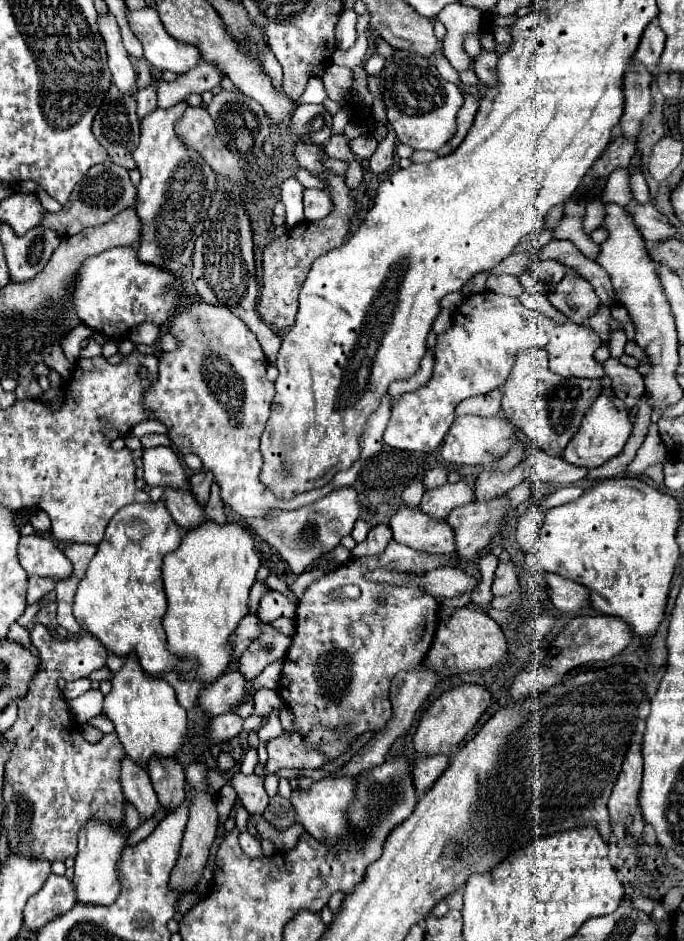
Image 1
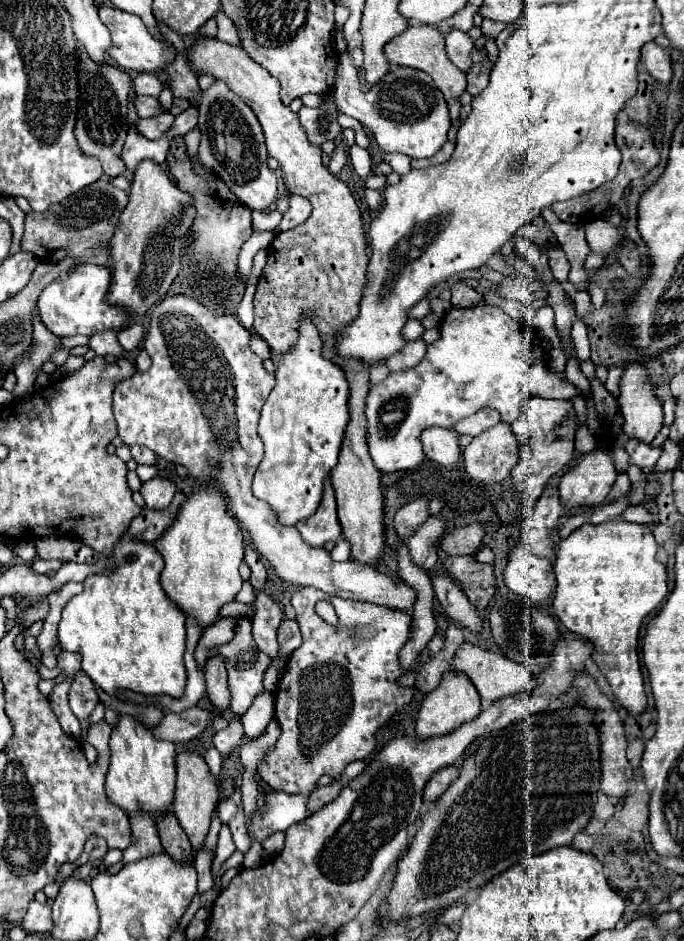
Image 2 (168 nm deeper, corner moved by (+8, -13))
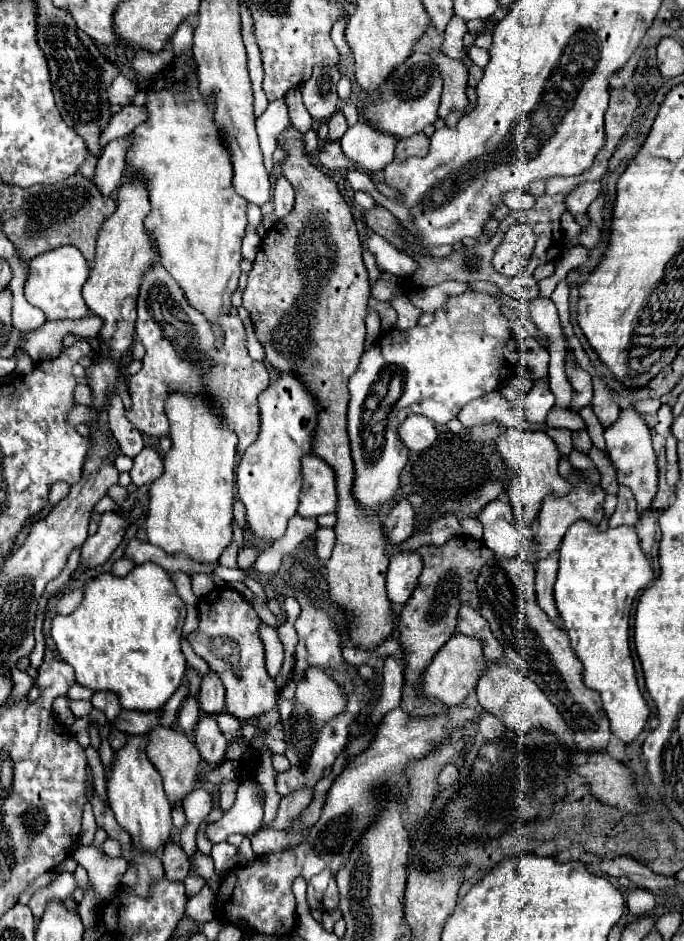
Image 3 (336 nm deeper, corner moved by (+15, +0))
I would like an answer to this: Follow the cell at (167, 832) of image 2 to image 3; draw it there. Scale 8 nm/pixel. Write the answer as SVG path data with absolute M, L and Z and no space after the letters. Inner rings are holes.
M170 841L164 847L162 863L164 863L164 873L170 881L184 881L190 873L190 859L182 853L182 849L176 841Z

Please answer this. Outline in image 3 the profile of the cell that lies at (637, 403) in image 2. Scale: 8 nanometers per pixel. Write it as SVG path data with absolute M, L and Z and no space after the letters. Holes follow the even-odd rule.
M632 409L620 411L618 421L604 431L604 439L606 439L608 455L616 469L618 483L630 487L630 491L634 493L634 499L638 503L638 515L646 513L658 491L658 467L656 467L656 455L652 449L652 435L648 425L636 411Z

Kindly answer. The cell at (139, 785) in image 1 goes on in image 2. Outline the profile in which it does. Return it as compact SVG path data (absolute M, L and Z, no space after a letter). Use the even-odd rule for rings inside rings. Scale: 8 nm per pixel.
M131 812L131 846L123 850L123 864L141 860L155 852L161 852L163 846L157 836L155 820L147 812Z

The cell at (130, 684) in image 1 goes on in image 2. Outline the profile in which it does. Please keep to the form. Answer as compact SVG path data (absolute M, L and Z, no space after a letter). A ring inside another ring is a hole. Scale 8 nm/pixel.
M119 714L119 720L111 732L111 764L107 772L107 794L125 812L145 810L159 814L169 810L175 792L175 744L159 740L141 724L139 718Z

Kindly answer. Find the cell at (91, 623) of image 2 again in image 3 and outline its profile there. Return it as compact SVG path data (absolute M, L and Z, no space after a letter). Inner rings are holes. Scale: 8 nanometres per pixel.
M152 563L134 567L126 577L102 573L86 587L84 601L70 615L56 615L52 619L50 637L64 663L74 669L76 683L92 691L112 691L118 695L120 707L130 711L156 711L182 685L186 673L186 659L180 651L180 635L186 619L186 605L178 597L168 573Z

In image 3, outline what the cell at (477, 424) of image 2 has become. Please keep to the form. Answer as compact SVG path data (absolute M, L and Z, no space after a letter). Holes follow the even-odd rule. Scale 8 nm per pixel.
M492 391L484 397L478 397L462 407L458 413L458 419L464 427L472 429L484 423L498 423L500 427L522 427L526 430L544 431L543 426L531 425L524 417L524 411L520 407L510 405L500 391Z

